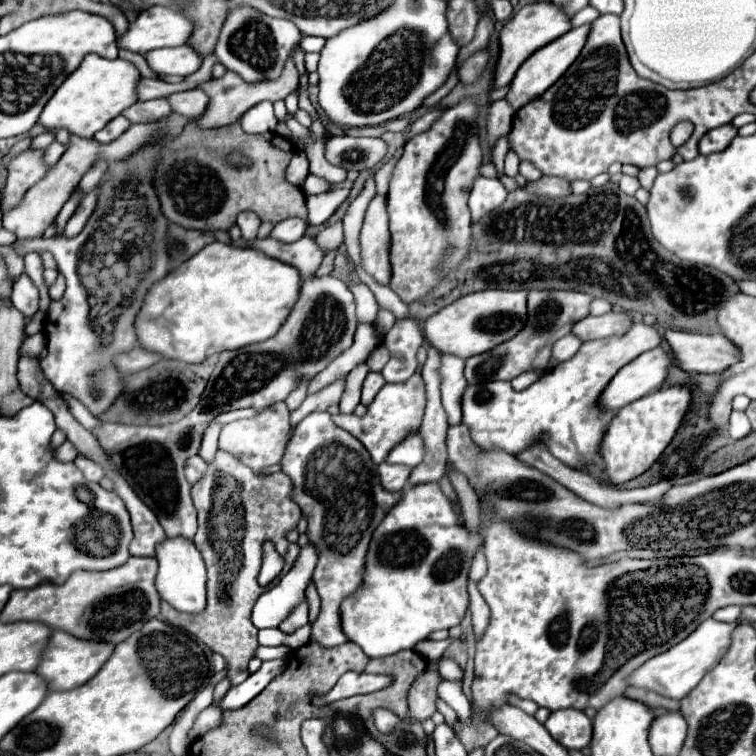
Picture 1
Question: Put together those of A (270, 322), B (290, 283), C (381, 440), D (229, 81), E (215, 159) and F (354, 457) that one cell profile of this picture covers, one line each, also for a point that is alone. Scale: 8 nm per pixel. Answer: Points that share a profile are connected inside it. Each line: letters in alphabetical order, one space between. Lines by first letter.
A B
C
D
E
F

